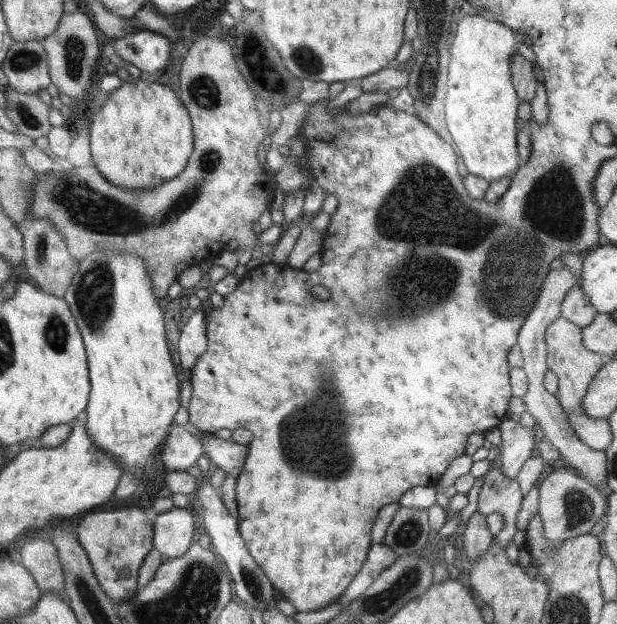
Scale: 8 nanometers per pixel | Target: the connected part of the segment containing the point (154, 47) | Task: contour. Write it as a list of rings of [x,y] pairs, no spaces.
[[[138,31],[121,39],[113,39],[110,49],[126,65],[134,65],[141,72],[150,74],[169,68],[174,56],[171,43],[164,36]]]

